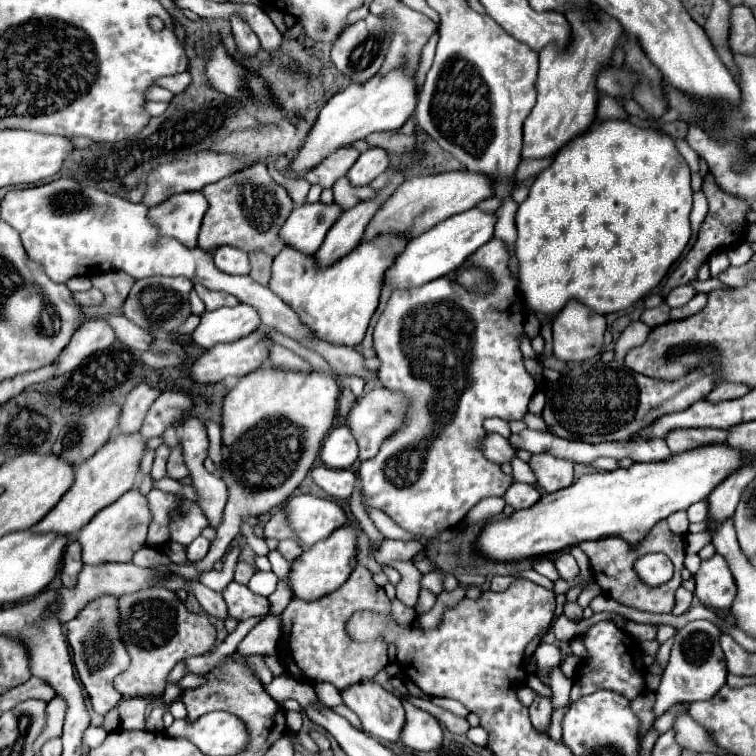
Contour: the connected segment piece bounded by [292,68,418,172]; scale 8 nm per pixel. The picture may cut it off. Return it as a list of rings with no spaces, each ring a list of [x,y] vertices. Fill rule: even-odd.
[[[404,68],[390,70],[386,76],[376,74],[376,78],[372,78],[372,82],[364,82],[364,86],[356,86],[352,82],[346,90],[332,96],[322,108],[320,118],[312,126],[306,144],[294,156],[292,170],[306,172],[320,160],[324,160],[330,152],[344,148],[356,140],[362,140],[372,132],[388,132],[402,128],[404,122],[414,114],[416,96],[418,86],[414,74],[408,74]]]

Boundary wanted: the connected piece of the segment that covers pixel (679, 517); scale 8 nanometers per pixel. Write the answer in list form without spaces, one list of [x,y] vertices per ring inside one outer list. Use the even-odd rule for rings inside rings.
[[[674,512],[666,520],[668,520],[668,526],[674,534],[680,534],[680,536],[688,534],[688,516],[686,516],[686,512]]]

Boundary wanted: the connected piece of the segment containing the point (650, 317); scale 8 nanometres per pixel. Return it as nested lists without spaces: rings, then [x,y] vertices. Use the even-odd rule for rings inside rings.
[[[662,304],[662,306],[658,306],[658,308],[644,310],[642,316],[640,316],[640,320],[642,320],[644,324],[648,324],[650,328],[656,328],[656,326],[660,326],[660,324],[664,324],[664,322],[670,320],[670,318],[668,318],[668,312],[670,312],[668,304]]]

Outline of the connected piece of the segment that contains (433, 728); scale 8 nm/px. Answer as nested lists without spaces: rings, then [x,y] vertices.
[[[404,700],[404,710],[406,726],[402,730],[402,742],[412,750],[438,750],[444,740],[438,720],[432,714],[412,706],[408,700]]]

